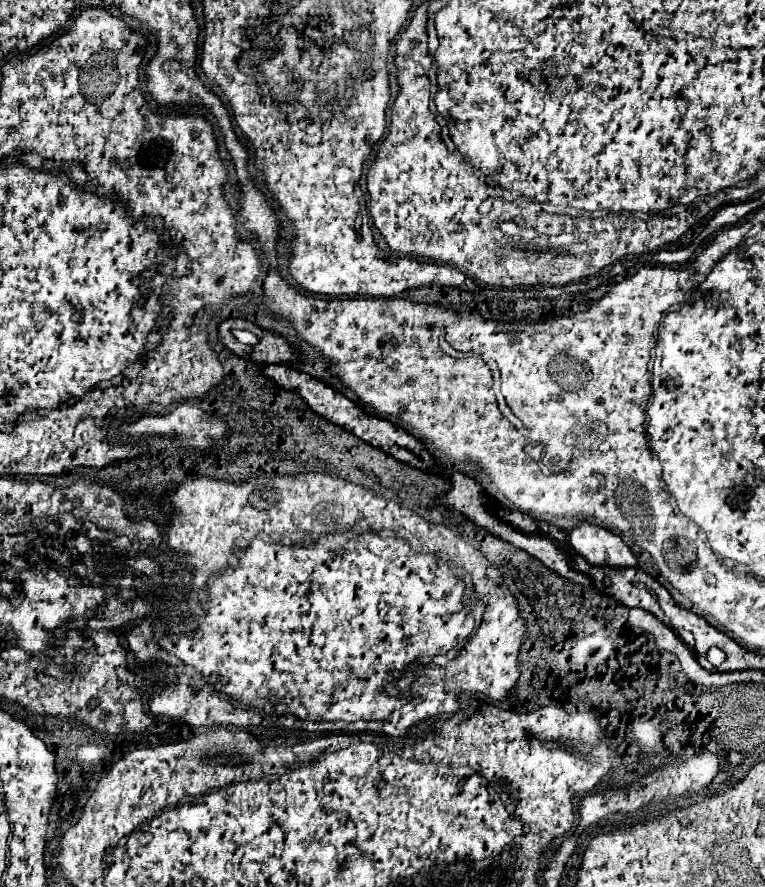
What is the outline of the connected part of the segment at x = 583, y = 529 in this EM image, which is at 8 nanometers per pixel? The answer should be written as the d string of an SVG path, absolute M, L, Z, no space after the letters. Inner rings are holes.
M582 522L570 530L568 540L578 554L590 560L590 564L612 568L636 566L636 556L632 550L608 528Z

